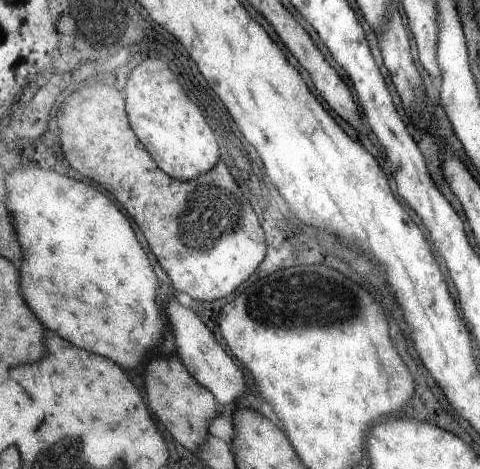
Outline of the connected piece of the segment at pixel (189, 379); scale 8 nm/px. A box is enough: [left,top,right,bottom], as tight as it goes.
[144,352,216,452]

